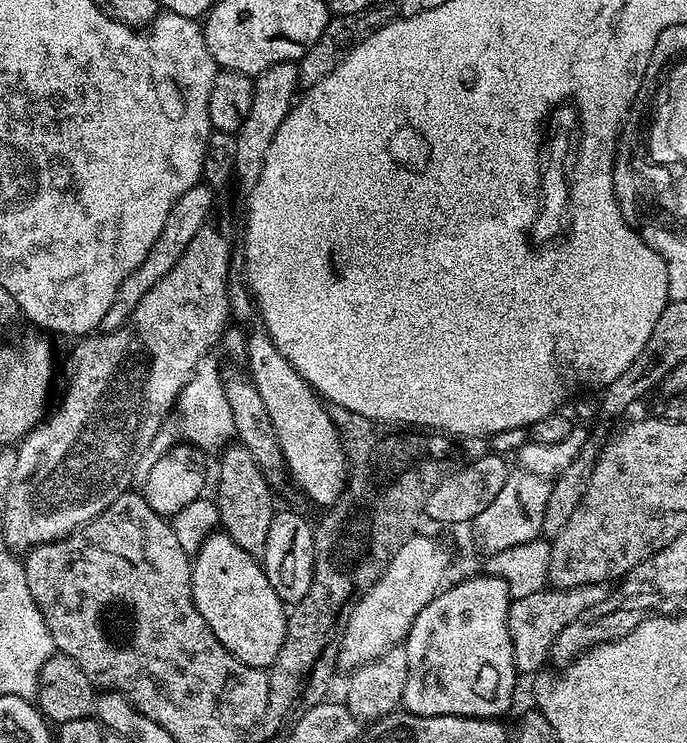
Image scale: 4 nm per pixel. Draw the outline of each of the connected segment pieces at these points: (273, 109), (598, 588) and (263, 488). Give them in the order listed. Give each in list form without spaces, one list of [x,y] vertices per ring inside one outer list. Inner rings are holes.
[[[287,60],[270,66],[265,72],[255,77],[252,85],[252,101],[250,114],[246,114],[246,122],[234,134],[237,140],[237,158],[235,175],[245,186],[255,184],[262,174],[262,166],[266,158],[266,150],[270,150],[270,142],[274,142],[274,134],[278,134],[278,126],[288,116],[300,88],[300,65]]]
[[[583,584],[577,588],[549,587],[542,592],[526,594],[526,598],[515,598],[508,605],[508,629],[514,646],[514,662],[517,673],[541,671],[544,663],[549,663],[550,653],[558,634],[578,618],[590,606],[602,602],[606,594],[604,584]]]
[[[233,443],[225,447],[219,456],[220,469],[216,472],[214,495],[214,503],[220,515],[219,527],[227,532],[235,544],[242,546],[246,554],[263,557],[266,538],[270,534],[270,522],[278,511],[278,505],[272,501],[273,485],[258,462],[254,462],[254,454],[250,454],[250,450],[246,450],[243,444]]]

